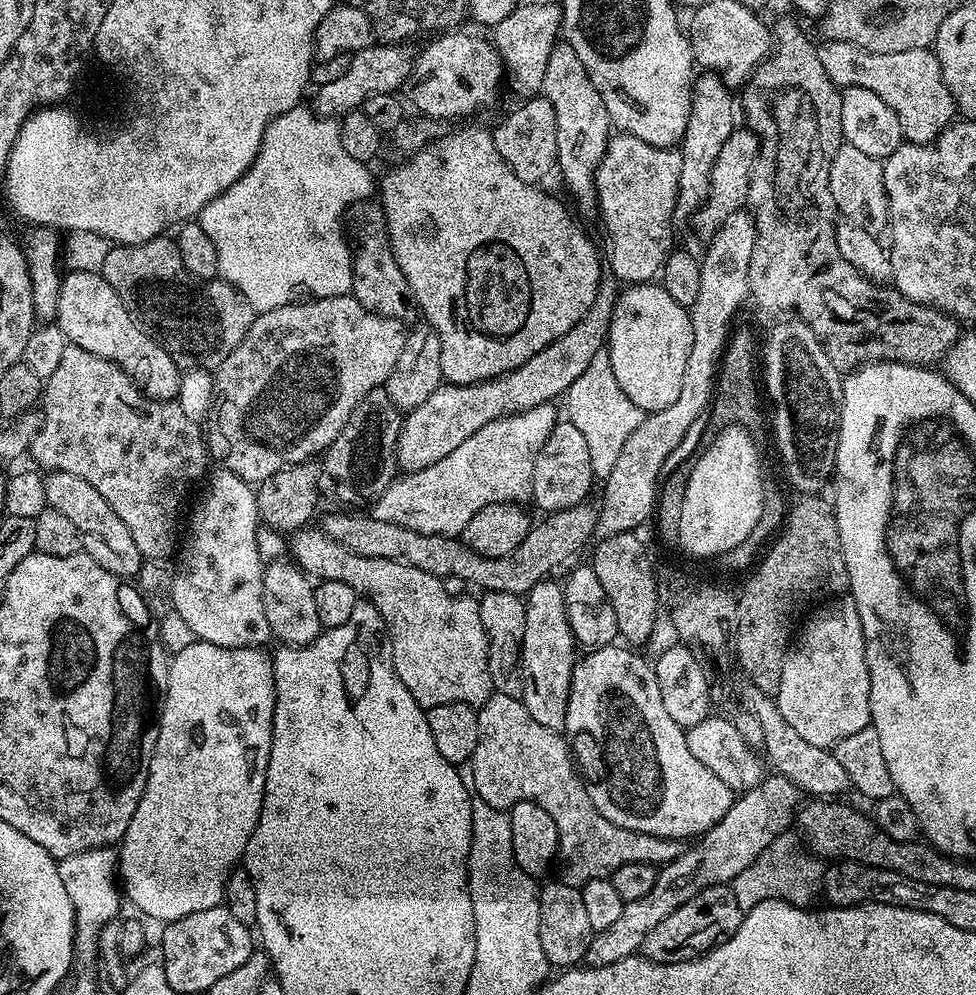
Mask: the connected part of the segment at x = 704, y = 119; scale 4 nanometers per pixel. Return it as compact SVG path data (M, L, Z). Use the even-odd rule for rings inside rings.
M705 71L700 75L697 75L692 82L690 118L688 119L688 125L684 131L684 136L678 145L678 151L682 158L682 170L678 174L678 198L676 199L674 214L672 215L673 221L675 221L677 225L687 225L706 202L708 191L710 190L710 170L714 170L714 161L718 159L718 153L722 150L723 144L726 143L726 138L730 138L733 127L738 120L737 113L736 116L732 113L732 104L734 108L733 89L724 84L722 78L716 75L715 72Z

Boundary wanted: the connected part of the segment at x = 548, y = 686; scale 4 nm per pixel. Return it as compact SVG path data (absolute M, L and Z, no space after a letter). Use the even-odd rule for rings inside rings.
M549 578L538 582L538 586L526 594L526 634L522 634L518 671L522 678L520 699L526 710L530 710L531 716L546 726L546 730L563 733L566 706L570 702L570 682L578 659L578 645L566 618L564 589L554 581Z

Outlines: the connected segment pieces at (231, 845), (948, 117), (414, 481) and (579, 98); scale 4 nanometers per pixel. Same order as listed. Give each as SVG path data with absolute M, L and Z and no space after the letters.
M197 642L171 657L168 665L168 689L164 691L164 709L160 712L160 733L158 742L154 746L154 754L150 758L146 790L138 802L138 810L134 810L134 818L130 818L130 826L122 841L122 892L127 903L129 900L137 908L136 912L141 917L149 916L152 920L167 922L186 918L186 914L198 914L198 910L221 907L228 876L243 861L244 851L250 842L250 834L254 834L254 826L262 810L266 766L272 749L272 719L276 709L276 687L274 686L276 669L273 657L269 653L267 656L264 651L265 649L260 646L223 648Z
M827 40L817 47L818 60L837 88L861 86L874 91L898 117L905 139L913 144L929 144L953 123L957 106L942 78L941 64L931 49L904 50L897 54L874 54L853 43Z
M555 403L539 404L525 412L515 412L513 416L503 416L478 430L478 434L470 434L458 450L446 454L442 462L434 462L434 466L426 466L426 470L418 470L400 474L393 479L384 493L371 505L371 515L382 522L394 522L398 526L406 526L410 530L418 530L418 534L438 534L439 536L456 536L463 533L464 528L482 510L482 506L491 504L520 504L531 501L532 483L534 482L534 462L538 454L546 446L546 438L554 430L558 422Z
M566 42L557 43L550 54L550 62L546 62L542 94L550 106L554 106L554 114L558 118L558 172L564 175L569 194L582 207L595 209L596 171L608 149L614 125L608 117L606 102L602 102L602 94L594 90L594 82L590 82L590 74L586 74L586 66L582 66L578 54L574 54Z

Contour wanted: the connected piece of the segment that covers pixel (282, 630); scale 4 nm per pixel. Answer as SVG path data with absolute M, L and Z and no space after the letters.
M276 560L265 565L261 573L261 596L267 624L273 637L287 647L308 645L324 630L315 608L315 585L293 561Z

